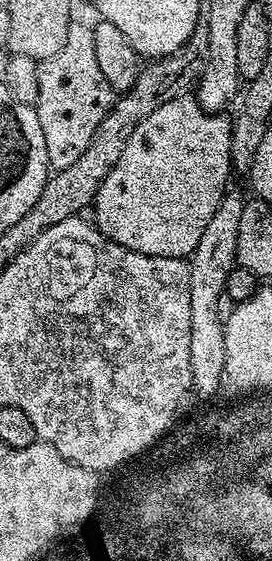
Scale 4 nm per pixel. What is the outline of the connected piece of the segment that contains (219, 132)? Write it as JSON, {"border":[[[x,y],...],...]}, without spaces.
{"border":[[[191,94],[157,106],[133,130],[117,166],[105,174],[105,182],[97,190],[93,223],[99,232],[141,254],[190,257],[228,191],[227,179],[233,176],[232,121],[225,117],[202,108]]]}

